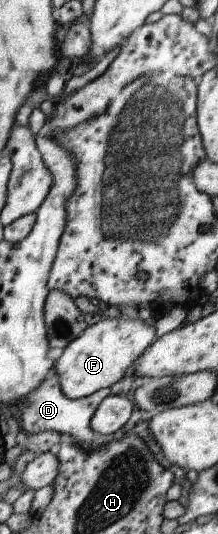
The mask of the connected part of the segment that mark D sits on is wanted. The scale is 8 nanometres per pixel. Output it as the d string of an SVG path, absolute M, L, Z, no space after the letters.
M50 373L45 381L33 389L29 395L25 395L16 405L21 410L21 427L23 432L29 434L39 433L40 431L55 431L55 433L61 436L71 437L72 441L75 441L77 447L81 447L83 451L95 451L99 449L101 445L113 441L113 439L119 439L126 432L119 428L117 431L108 435L99 435L91 429L89 421L97 409L97 405L101 403L101 400L109 395L110 389L105 388L103 390L92 393L90 396L83 399L67 399L61 389L59 389L59 381L57 381L57 375Z

